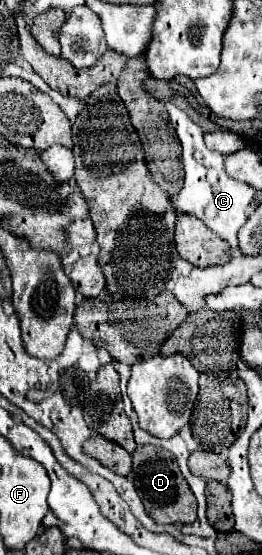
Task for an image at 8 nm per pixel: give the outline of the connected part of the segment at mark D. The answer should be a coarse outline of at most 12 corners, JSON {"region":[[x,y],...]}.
{"region":[[134,450],[134,482],[158,524],[196,520],[172,454]]}

